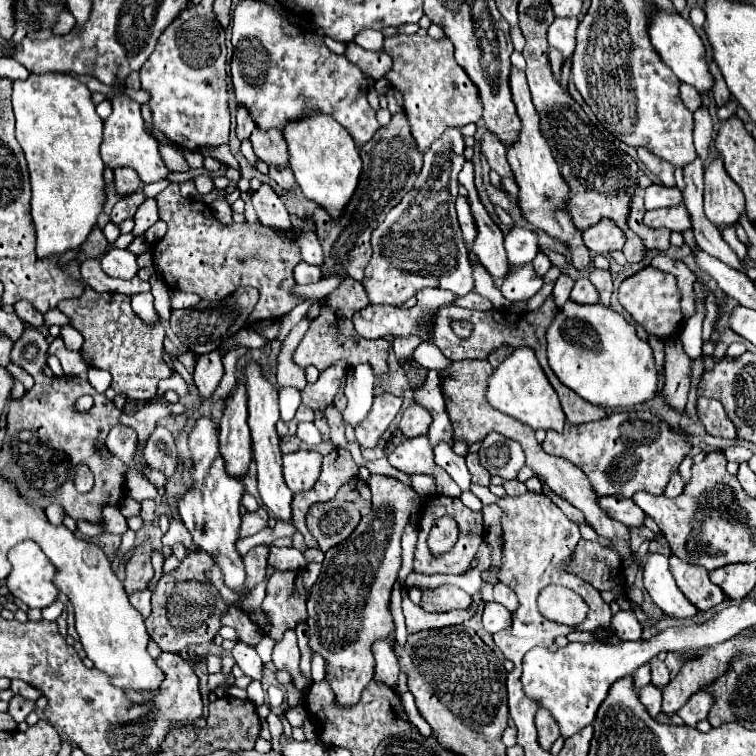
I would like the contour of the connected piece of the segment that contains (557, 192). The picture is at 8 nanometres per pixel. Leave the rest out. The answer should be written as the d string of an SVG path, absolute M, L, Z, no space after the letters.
M518 67L510 69L510 91L512 91L512 101L516 105L516 113L518 113L520 121L522 121L522 133L518 133L518 141L514 141L514 145L508 147L508 163L510 163L512 171L514 171L516 183L520 187L522 213L532 225L544 229L548 235L560 239L562 243L566 243L570 247L572 265L576 269L586 269L586 265L590 263L588 249L582 243L580 231L576 231L570 217L562 211L562 205L570 197L568 185L562 179L562 175L558 171L558 165L556 165L556 161L552 157L552 151L550 151L546 139L540 133L540 117L538 117L538 113L536 113L536 109L532 105L524 71L518 69Z

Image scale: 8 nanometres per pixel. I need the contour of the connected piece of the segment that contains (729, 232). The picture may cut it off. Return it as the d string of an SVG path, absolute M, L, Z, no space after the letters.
M726 225L726 229L720 229L720 233L722 233L722 239L736 251L736 255L744 259L744 243L736 235L736 225Z

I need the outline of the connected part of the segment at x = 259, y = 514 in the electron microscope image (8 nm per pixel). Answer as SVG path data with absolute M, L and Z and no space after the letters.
M254 511L254 513L246 513L242 517L242 527L240 527L240 537L248 537L254 535L262 529L268 527L268 519L270 515L266 511Z

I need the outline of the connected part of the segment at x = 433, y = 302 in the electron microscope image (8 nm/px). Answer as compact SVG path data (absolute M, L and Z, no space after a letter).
M422 289L416 293L418 297L418 305L412 309L396 309L392 305L368 305L360 311L354 313L352 321L354 327L358 331L360 337L366 339L380 339L380 337L408 337L408 335L420 335L424 341L430 339L430 329L432 329L432 315L444 307L444 305L452 305L454 301L454 293L450 291L442 291L442 289Z

